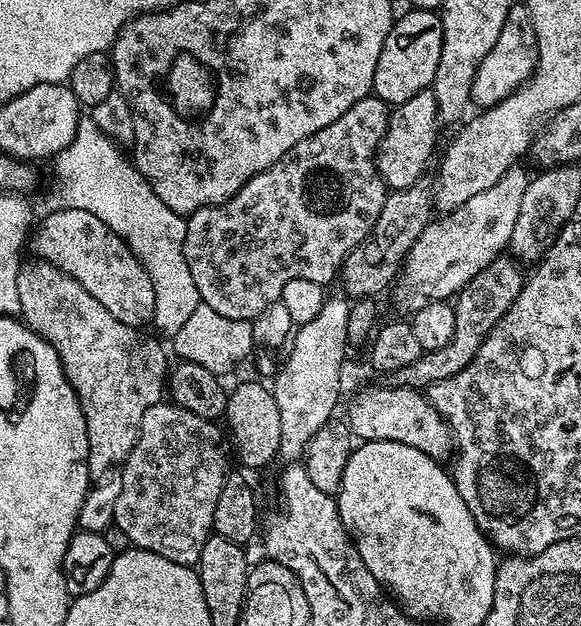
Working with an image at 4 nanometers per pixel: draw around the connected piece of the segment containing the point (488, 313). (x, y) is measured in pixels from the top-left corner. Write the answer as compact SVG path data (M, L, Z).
M501 255L478 275L474 275L453 298L456 328L452 330L452 339L444 343L444 347L436 347L436 351L424 351L415 361L408 363L408 367L400 367L400 371L385 374L385 388L425 391L444 379L452 379L452 375L460 375L460 371L464 371L464 367L476 359L476 351L480 351L484 339L493 331L496 323L500 323L512 303L516 303L525 285L524 272L520 268L521 264L515 258Z

